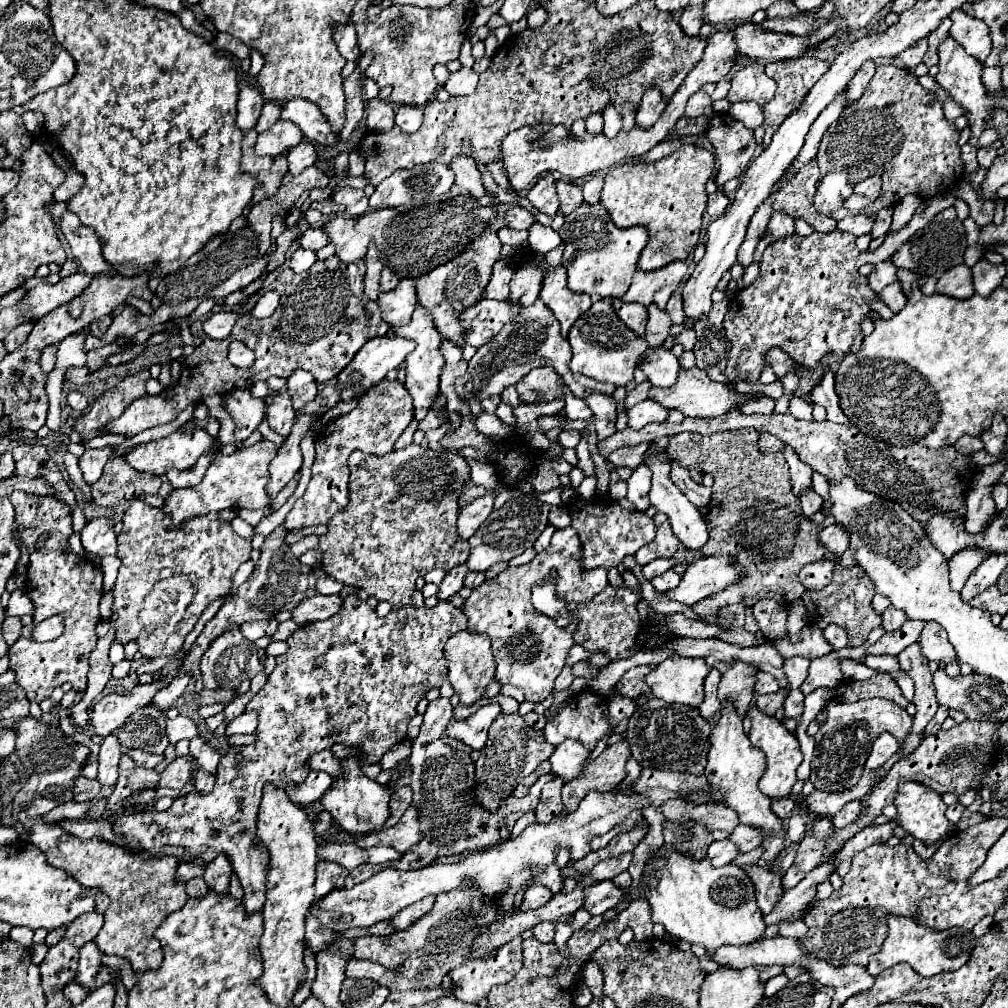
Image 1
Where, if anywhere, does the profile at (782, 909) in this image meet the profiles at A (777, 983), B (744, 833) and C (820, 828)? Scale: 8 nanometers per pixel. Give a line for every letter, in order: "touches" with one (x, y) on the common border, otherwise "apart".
A: apart
B: apart
C: touches (802, 879)

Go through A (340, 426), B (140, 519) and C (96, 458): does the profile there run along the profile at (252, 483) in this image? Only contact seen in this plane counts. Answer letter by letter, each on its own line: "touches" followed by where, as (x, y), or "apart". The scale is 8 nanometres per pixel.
A: apart
B: touches (188, 518)
C: apart

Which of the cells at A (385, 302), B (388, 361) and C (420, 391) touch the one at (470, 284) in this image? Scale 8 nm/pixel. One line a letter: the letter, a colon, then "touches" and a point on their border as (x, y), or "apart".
A: touches (416, 292)
B: apart
C: touches (432, 319)

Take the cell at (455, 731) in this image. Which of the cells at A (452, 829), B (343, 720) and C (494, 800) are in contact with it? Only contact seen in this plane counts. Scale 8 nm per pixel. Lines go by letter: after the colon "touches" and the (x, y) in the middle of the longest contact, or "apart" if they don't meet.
A: touches (446, 726)
B: apart
C: touches (488, 730)

